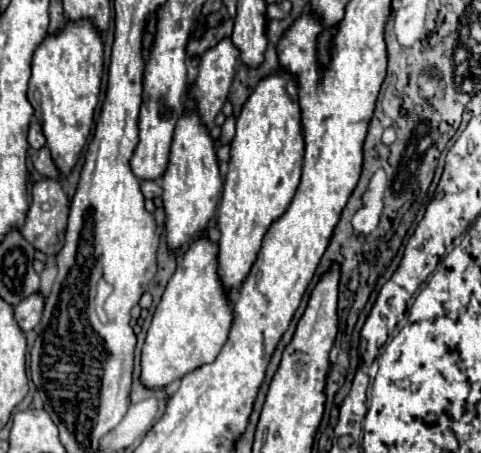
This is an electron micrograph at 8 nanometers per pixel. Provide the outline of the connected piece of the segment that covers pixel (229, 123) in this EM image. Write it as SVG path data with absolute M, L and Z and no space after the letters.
M228 117L226 121L224 121L224 125L222 125L222 135L220 135L220 139L216 139L216 145L228 145L230 141L232 141L232 137L234 137L234 117Z

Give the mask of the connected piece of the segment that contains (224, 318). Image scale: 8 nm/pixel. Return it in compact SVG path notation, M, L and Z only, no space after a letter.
M208 237L194 241L182 255L182 259L178 261L176 273L172 275L172 279L166 285L166 291L162 295L162 301L158 303L154 317L152 317L152 325L148 329L146 341L142 345L142 355L140 355L140 383L148 389L164 389L170 383L174 383L176 379L182 379L184 375L192 373L194 369L212 363L220 349L224 347L226 339L228 339L228 331L232 325L232 307L224 295L220 277L218 277L218 263L216 263L216 255L218 255L218 247L214 243L210 243Z

